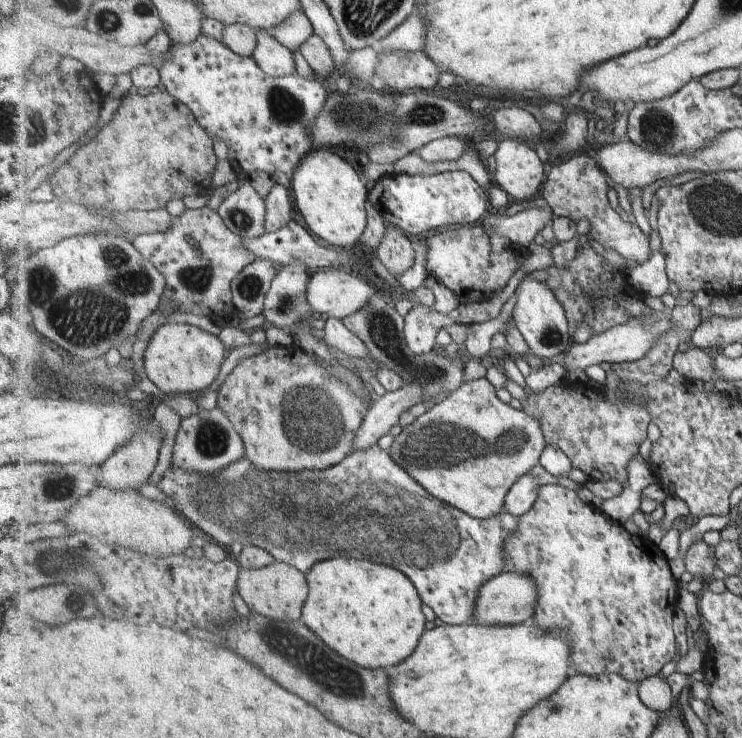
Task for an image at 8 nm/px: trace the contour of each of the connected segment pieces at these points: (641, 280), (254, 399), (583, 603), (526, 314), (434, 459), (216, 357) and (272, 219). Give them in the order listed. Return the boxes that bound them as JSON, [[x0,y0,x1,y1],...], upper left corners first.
[[624,251,669,297],[216,345,374,473],[505,484,679,685],[512,273,575,359],[387,378,548,518],[143,322,227,394],[265,183,293,233]]

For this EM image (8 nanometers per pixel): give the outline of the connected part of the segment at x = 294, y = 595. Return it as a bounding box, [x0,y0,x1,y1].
[238,561,309,622]

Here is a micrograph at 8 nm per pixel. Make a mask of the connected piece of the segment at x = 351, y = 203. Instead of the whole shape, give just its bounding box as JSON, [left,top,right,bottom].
[291,150,368,250]

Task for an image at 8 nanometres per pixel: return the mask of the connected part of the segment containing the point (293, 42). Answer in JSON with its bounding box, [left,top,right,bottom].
[268,10,315,52]

